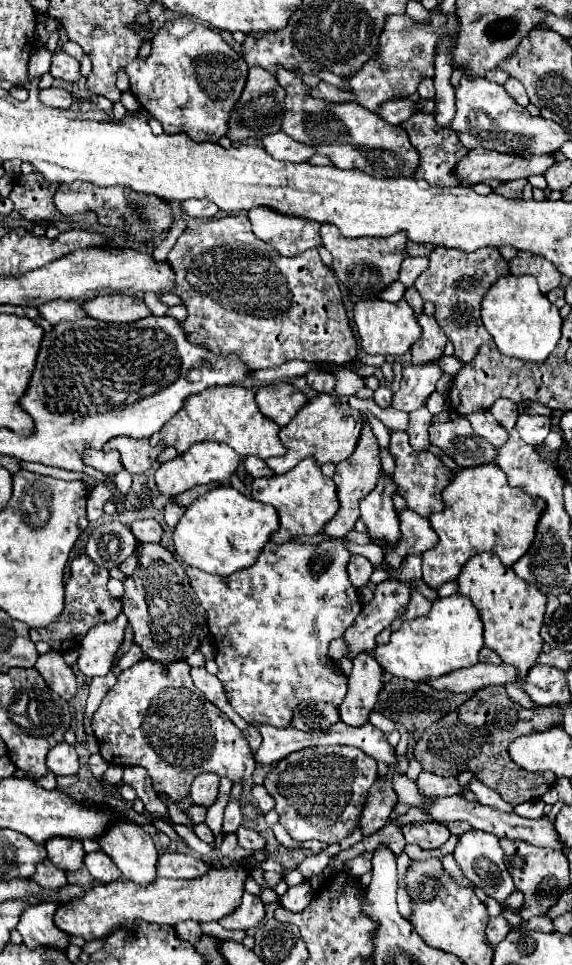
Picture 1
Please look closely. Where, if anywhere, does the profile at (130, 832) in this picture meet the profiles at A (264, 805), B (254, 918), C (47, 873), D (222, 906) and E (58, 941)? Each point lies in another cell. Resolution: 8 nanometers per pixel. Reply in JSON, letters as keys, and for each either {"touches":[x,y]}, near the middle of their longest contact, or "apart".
{"A":"apart","B":"apart","C":"apart","D":{"touches":[140,885]},"E":"apart"}

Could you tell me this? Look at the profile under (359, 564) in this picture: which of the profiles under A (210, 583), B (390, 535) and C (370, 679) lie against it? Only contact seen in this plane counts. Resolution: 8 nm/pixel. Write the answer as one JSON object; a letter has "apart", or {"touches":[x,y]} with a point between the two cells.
{"A":{"touches":[349,575]},"B":"apart","C":"apart"}

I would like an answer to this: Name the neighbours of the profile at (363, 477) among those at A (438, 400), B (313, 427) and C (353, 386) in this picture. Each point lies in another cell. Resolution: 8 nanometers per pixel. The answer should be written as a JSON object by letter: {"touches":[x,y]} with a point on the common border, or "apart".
{"A":"apart","B":{"touches":[355,445]},"C":"apart"}

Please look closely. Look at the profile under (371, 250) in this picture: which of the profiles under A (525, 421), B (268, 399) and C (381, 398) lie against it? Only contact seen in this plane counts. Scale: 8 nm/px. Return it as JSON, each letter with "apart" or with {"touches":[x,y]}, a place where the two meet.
{"A":"apart","B":"apart","C":"apart"}

